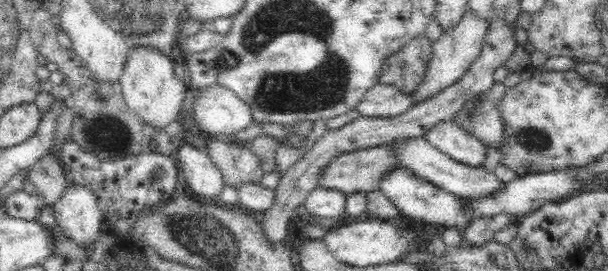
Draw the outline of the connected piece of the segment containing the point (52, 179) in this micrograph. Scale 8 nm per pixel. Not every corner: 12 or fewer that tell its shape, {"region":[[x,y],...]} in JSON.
{"region":[[49,152],[29,169],[49,208],[69,185],[60,157]]}

